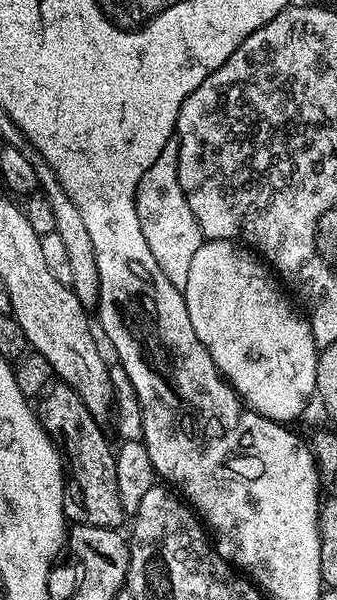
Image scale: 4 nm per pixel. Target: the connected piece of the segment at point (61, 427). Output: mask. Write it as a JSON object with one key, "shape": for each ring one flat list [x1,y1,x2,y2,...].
{"shape":[[63,384,53,385,39,399,39,402,40,423,49,434,53,436,61,434,64,437,62,454,70,471,70,497,64,503,65,515,76,524,111,530,123,527,126,507,118,492,118,472,116,471,118,454,112,451,112,446,104,435,105,427,96,422,94,416,90,416,90,408,82,404,78,392,74,392]]}

